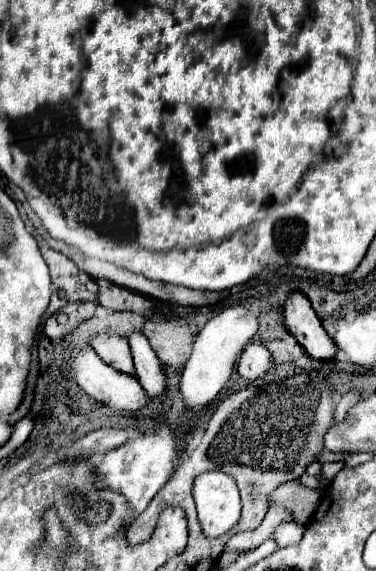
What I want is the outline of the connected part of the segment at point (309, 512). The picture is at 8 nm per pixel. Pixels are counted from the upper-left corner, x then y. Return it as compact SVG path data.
M299 480L285 482L285 486L279 486L271 494L271 504L283 502L283 506L289 506L289 510L295 516L295 522L309 522L319 506L319 500L321 490L307 488Z

